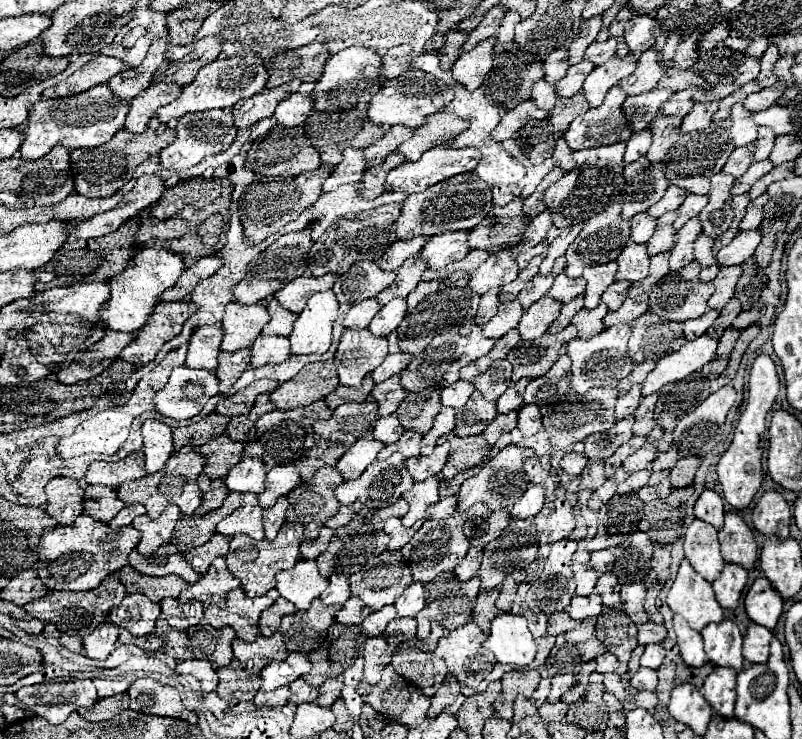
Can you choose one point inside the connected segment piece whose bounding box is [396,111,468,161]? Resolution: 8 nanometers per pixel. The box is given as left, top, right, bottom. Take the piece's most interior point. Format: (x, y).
(439, 128)

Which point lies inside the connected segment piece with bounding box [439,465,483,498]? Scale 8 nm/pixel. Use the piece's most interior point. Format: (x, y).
(450, 487)

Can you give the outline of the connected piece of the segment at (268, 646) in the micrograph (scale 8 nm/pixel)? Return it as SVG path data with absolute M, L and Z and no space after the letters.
M278 631L270 637L258 635L256 641L252 643L244 643L242 639L236 637L232 641L232 651L234 651L234 657L242 663L242 667L252 675L258 675L262 667L272 659L284 659L288 655L282 635Z

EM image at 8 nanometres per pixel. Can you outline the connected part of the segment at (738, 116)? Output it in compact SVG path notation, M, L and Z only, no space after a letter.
M736 103L730 111L730 121L732 121L732 127L730 127L730 139L736 147L742 147L742 145L748 145L756 139L756 123L752 123L750 119L750 111L744 109L742 103Z

